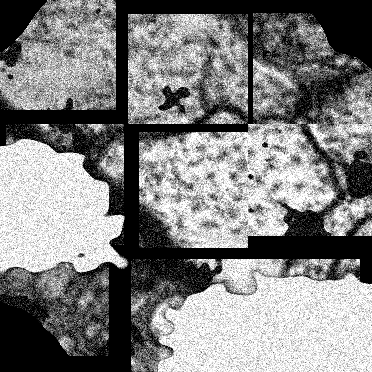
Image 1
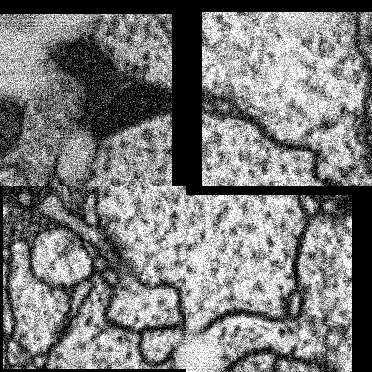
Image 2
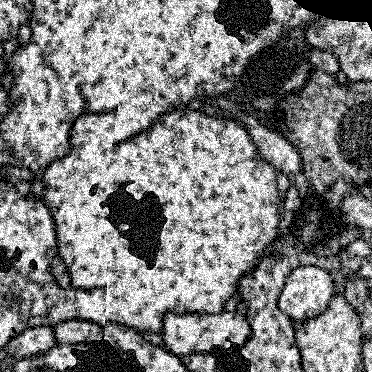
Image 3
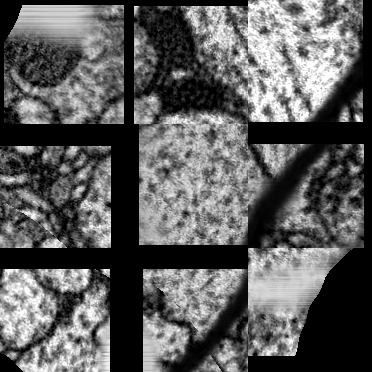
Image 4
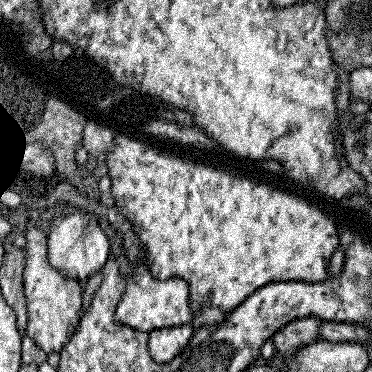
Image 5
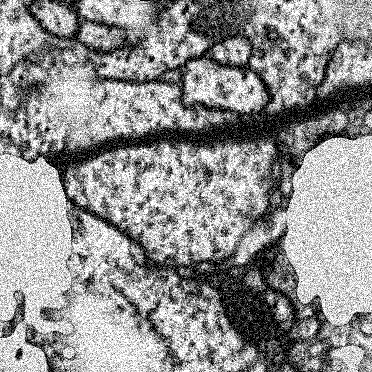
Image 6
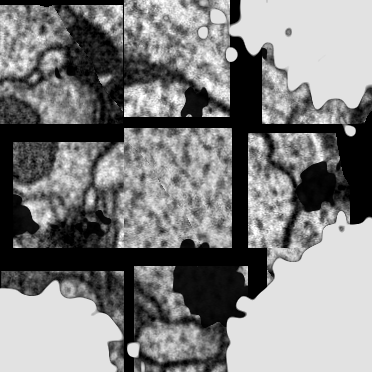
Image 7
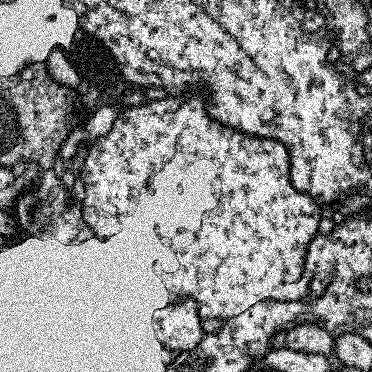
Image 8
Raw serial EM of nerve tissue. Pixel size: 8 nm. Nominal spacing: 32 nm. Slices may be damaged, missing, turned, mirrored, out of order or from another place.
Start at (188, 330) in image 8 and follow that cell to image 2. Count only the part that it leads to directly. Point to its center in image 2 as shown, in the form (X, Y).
(134, 307)

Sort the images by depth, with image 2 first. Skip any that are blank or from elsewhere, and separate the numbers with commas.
2, 5, 4, 7, 1, 3, 6, 8

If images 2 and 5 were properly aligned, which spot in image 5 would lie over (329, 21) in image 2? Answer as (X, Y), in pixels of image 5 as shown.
(295, 19)

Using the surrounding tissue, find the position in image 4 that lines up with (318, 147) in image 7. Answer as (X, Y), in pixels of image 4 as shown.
(302, 207)

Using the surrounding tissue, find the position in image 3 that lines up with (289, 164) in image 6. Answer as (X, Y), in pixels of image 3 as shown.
(292, 213)

